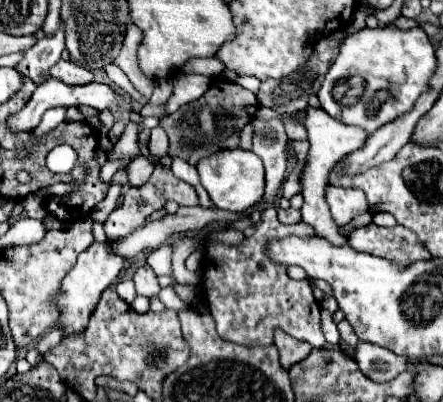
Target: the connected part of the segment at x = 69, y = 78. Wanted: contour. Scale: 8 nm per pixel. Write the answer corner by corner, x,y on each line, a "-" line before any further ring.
62,59
50,69
50,75
68,85
86,85
86,83
94,81
94,75
88,69
80,67
78,63
62,61

